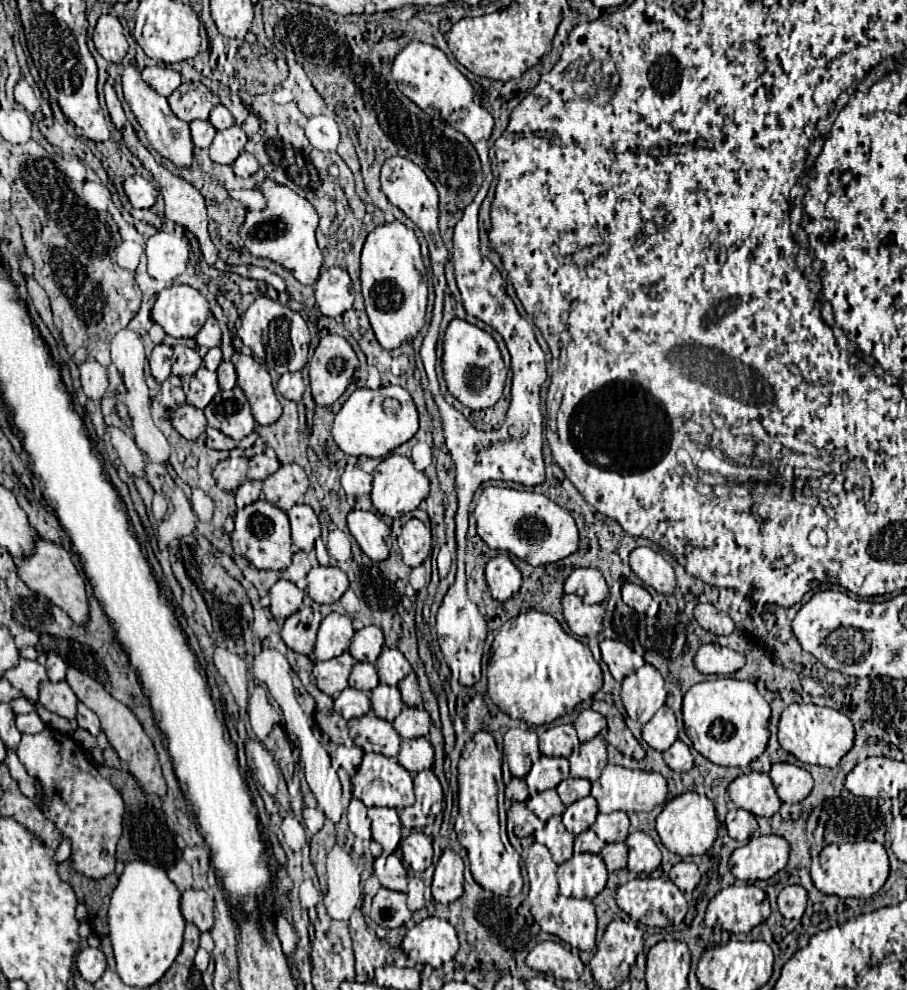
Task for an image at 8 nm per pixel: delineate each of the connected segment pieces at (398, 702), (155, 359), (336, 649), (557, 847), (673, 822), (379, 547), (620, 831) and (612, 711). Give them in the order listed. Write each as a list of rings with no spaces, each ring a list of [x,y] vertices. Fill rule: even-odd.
[[[379,684],[375,690],[371,690],[371,708],[373,712],[387,720],[387,722],[393,722],[393,718],[401,712],[403,708],[403,700],[401,700],[401,694],[395,686],[387,686],[387,684]]]
[[[159,344],[153,348],[151,358],[149,358],[149,366],[151,366],[151,376],[157,382],[163,382],[171,376],[171,356],[173,356],[173,348]]]
[[[331,612],[323,618],[317,644],[315,644],[315,660],[331,660],[341,656],[353,638],[351,618],[347,614]]]
[[[553,816],[551,820],[547,820],[545,828],[535,832],[535,840],[549,848],[549,852],[551,852],[551,856],[557,864],[567,862],[573,856],[575,836],[565,830],[565,826],[561,822],[561,816]]]
[[[683,792],[683,794],[675,796],[673,800],[669,800],[663,806],[661,814],[657,816],[657,832],[659,832],[663,846],[669,852],[675,852],[679,856],[705,854],[717,838],[717,826],[719,826],[719,822],[717,822],[713,802],[707,800],[705,796],[701,798],[697,792]]]
[[[351,510],[347,516],[347,526],[363,554],[367,554],[371,560],[385,560],[389,556],[391,530],[375,512]]]
[[[625,812],[597,814],[593,830],[603,842],[623,842],[629,834],[629,818]]]
[[[593,702],[593,708],[607,716],[607,736],[605,736],[605,740],[611,746],[615,746],[625,758],[643,760],[645,758],[645,750],[633,738],[631,730],[625,726],[625,720],[623,720],[621,712],[613,704],[607,704],[607,702]]]

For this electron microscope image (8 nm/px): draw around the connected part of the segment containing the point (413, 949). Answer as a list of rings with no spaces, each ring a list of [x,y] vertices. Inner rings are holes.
[[[425,918],[407,930],[403,938],[403,950],[407,956],[415,954],[417,962],[439,968],[457,954],[459,942],[455,928],[447,920]]]

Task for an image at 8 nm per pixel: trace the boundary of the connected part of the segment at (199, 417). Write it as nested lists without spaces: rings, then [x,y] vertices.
[[[183,404],[173,412],[173,428],[187,440],[197,440],[205,428],[207,428],[207,418],[203,418],[203,412],[195,406]]]

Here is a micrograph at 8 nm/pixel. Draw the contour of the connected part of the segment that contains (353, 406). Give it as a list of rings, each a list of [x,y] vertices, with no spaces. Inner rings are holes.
[[[387,386],[387,388],[359,388],[355,390],[343,408],[335,416],[333,424],[333,440],[345,454],[351,456],[369,456],[369,458],[385,458],[397,446],[405,444],[415,436],[419,430],[417,408],[411,394],[401,386]]]

